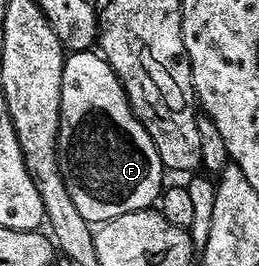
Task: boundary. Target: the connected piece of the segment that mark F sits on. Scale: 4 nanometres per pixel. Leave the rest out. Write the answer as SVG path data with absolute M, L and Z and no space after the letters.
M97 50L72 51L67 54L62 88L60 89L60 123L58 125L58 165L68 197L76 205L80 217L92 225L108 223L124 213L136 213L153 208L163 190L164 182L158 176L160 164L156 145L148 137L148 129L130 108L130 102L112 65Z

